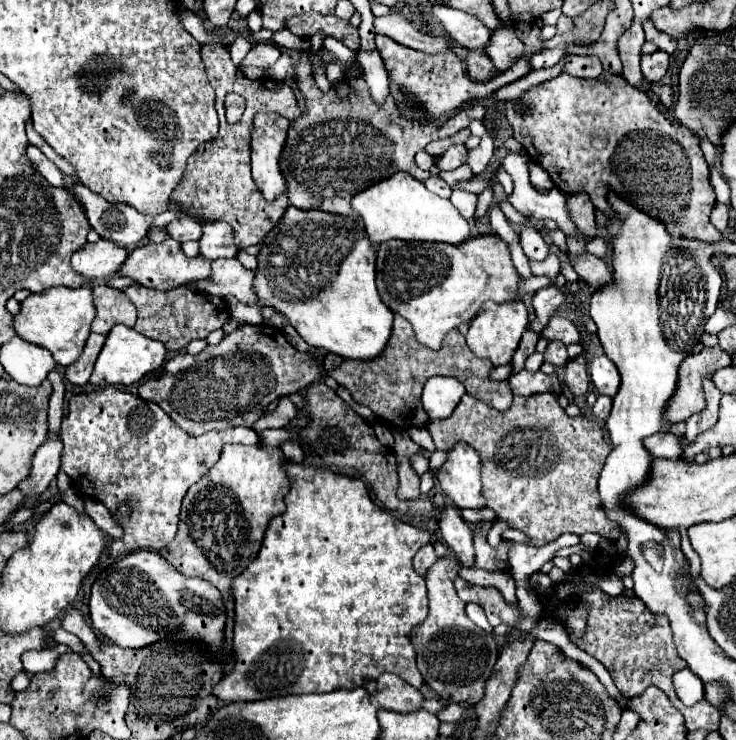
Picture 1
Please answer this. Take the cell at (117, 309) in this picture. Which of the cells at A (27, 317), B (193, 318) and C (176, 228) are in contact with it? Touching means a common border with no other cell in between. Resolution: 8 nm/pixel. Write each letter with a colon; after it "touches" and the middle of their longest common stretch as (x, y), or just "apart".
A: touches (94, 309)
B: touches (132, 305)
C: apart

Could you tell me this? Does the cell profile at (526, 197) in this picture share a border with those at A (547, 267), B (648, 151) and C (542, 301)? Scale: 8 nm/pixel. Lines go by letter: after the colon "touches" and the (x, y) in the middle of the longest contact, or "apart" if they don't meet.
A: apart
B: touches (560, 190)
C: apart

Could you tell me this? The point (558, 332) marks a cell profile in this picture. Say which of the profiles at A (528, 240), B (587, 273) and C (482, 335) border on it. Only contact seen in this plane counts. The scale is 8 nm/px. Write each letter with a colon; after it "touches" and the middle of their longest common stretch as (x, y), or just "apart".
A: apart
B: apart
C: apart

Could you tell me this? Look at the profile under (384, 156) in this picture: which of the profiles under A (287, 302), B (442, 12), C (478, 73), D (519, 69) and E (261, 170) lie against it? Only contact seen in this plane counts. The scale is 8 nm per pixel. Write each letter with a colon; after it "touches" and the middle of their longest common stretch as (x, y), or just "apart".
A: touches (324, 210)
B: apart
C: apart
D: touches (462, 107)
E: touches (279, 159)

